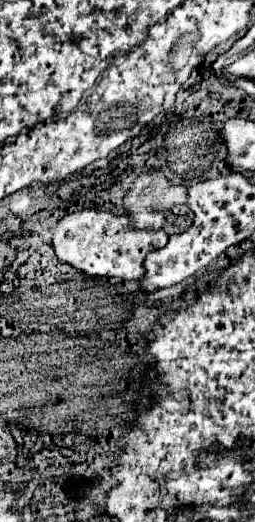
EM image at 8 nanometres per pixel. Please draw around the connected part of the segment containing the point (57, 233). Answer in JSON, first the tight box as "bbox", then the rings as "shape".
{"bbox":[52,210,168,280],"shape":[[[78,210],[66,214],[54,228],[52,246],[62,264],[70,264],[86,276],[116,276],[138,280],[144,274],[144,258],[168,242],[163,230],[132,230],[128,216],[116,216],[108,210]]]}

